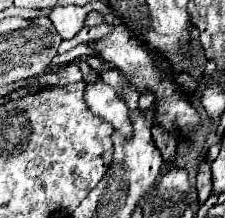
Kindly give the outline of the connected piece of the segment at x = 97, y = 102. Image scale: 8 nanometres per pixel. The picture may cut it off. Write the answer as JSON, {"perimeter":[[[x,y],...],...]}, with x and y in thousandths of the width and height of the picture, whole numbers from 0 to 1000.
{"perimeter":[[[444,339],[427,349],[427,376],[382,376],[373,459],[427,532],[480,550],[551,624],[578,624],[587,569],[578,569],[569,495],[542,468],[542,450],[524,440],[516,404],[471,385]]]}

